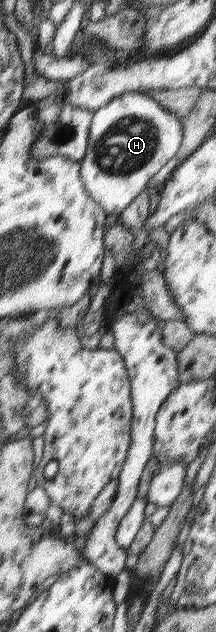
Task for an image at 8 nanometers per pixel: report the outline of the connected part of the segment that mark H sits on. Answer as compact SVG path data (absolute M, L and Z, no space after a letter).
M124 92L93 111L79 176L88 195L107 214L120 213L146 188L148 180L177 155L183 122L145 92Z

